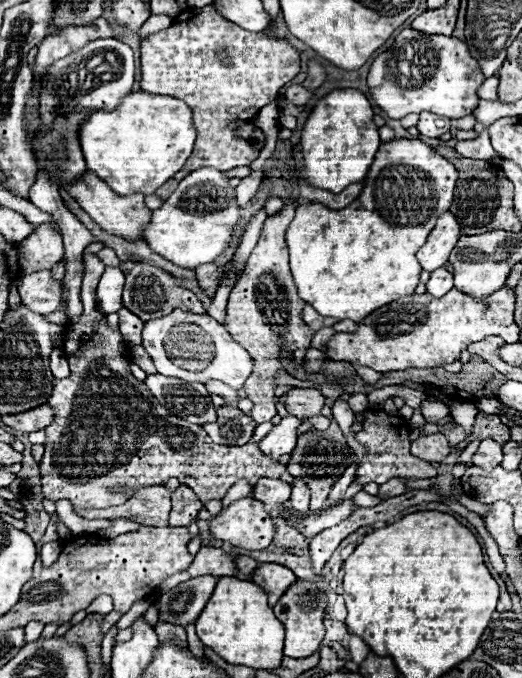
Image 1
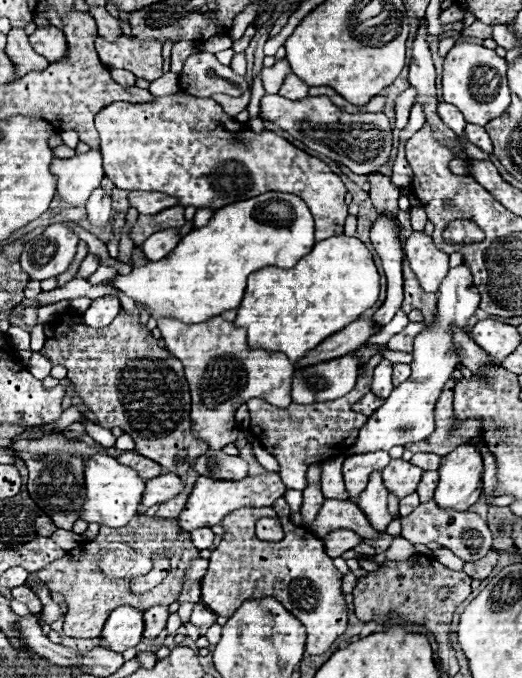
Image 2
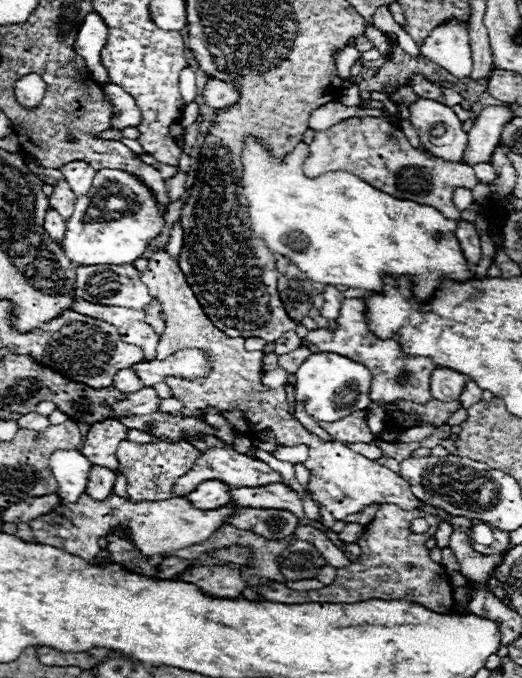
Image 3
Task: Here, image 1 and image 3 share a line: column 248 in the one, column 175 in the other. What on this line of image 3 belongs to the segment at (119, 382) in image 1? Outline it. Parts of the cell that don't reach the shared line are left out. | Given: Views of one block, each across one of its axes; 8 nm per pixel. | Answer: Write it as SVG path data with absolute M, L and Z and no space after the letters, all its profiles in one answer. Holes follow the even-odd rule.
M130 440L120 442L116 450L116 458L124 468L124 476L128 480L126 492L132 500L166 500L172 498L174 482L184 476L194 460L198 450L188 442L156 442L156 444L134 444Z

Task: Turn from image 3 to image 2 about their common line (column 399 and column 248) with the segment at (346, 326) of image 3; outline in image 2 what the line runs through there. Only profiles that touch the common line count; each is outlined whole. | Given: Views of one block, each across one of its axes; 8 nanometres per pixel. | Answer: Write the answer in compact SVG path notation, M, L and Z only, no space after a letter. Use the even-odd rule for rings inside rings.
M212 316L202 324L184 324L176 318L160 318L158 328L166 350L184 364L184 374L192 394L192 428L212 450L222 450L238 438L234 412L250 398L264 398L272 406L286 408L290 400L290 380L294 364L276 352L250 348L246 330L236 328L222 316Z

